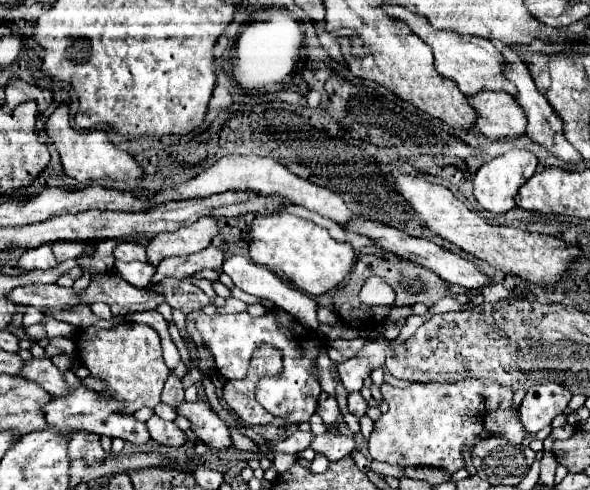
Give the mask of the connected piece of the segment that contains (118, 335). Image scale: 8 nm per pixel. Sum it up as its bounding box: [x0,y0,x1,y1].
[75,321,169,415]

